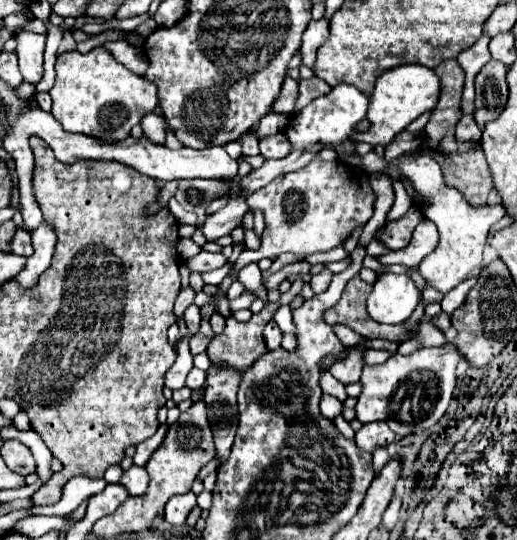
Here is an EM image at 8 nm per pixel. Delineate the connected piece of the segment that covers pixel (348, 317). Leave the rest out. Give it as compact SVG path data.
M353 277L341 299L337 301L337 305L333 305L329 311L327 311L327 317L325 321L329 325L335 325L335 323L341 323L341 325L347 325L349 329L353 329L355 333L359 333L361 337L367 337L367 339L389 339L389 341L405 341L409 337L415 337L415 333L419 329L415 329L411 335L407 335L405 331L405 325L377 325L375 321L371 321L371 317L367 317L367 309L365 309L365 301L371 293L371 285L365 283L361 277Z

